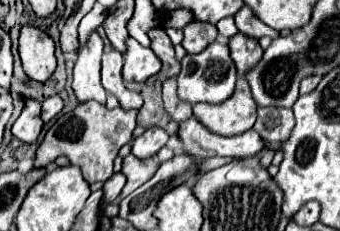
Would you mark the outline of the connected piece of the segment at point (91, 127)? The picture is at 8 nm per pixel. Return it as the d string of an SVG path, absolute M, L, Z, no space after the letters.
M83 102L75 110L59 114L37 148L35 168L45 168L47 164L55 162L57 156L67 156L71 164L81 168L89 184L109 180L113 176L113 162L121 146L129 144L133 138L133 130L137 126L137 112L136 109L124 110L120 106L108 109L99 102Z

